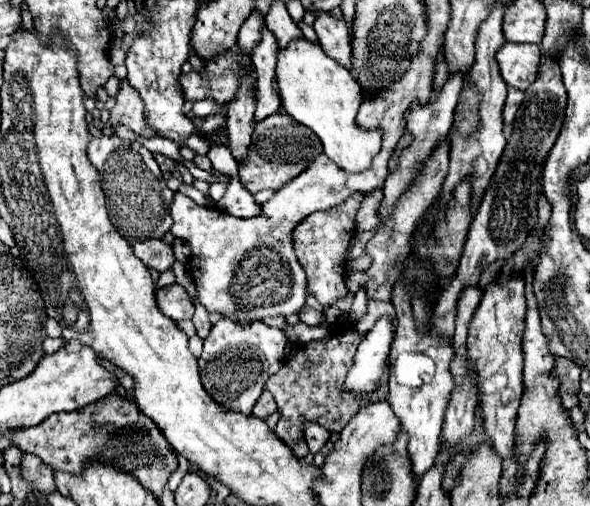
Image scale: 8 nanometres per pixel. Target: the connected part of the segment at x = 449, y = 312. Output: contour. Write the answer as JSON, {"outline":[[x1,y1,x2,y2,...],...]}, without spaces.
{"outline":[[550,55,544,59,538,71,538,79,524,91,526,97,516,113,512,123,512,133,504,151,504,165,496,171,490,181,488,191,482,197,482,203,474,215,474,221,468,231,464,253,460,257,458,271,454,279,442,291,438,307,434,309,434,329,446,331,452,337,454,317,456,317,456,299,466,285,476,285,480,273,498,259,510,259,526,237,538,227,538,199,542,195,542,171,550,149,554,147,566,111,566,89,560,77,558,57]]}

